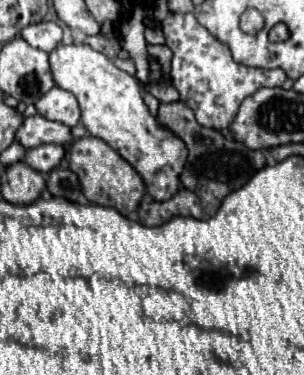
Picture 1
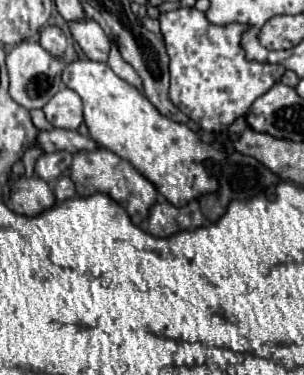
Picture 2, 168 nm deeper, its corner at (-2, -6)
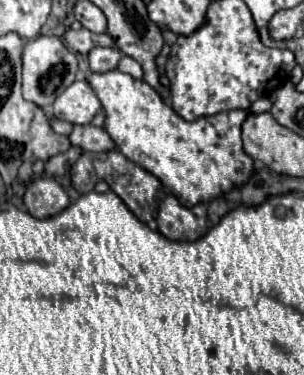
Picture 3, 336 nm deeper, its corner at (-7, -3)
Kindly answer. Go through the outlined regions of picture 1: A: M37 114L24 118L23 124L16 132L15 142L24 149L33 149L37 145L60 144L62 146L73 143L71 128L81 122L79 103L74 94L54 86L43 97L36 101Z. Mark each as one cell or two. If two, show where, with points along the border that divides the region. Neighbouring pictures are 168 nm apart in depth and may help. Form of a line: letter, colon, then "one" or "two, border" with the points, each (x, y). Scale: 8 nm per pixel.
A: two, border (37, 114), (41, 114), (50, 120), (63, 122), (71, 127)

